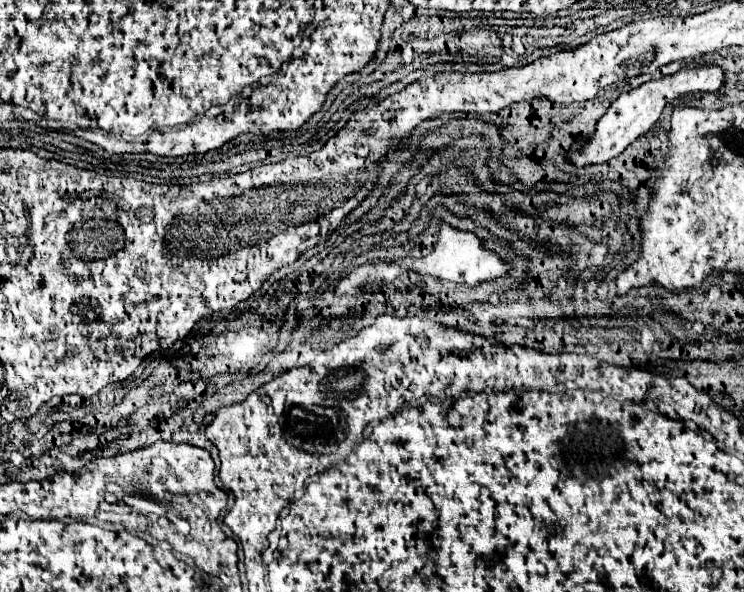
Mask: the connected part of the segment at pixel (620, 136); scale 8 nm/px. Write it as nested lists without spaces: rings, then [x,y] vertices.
[[[701,66],[701,68],[683,68],[677,74],[649,80],[635,90],[623,92],[617,100],[611,102],[609,110],[597,120],[595,132],[585,140],[579,152],[569,152],[567,160],[573,166],[587,166],[587,164],[603,164],[617,154],[621,154],[631,142],[635,142],[641,134],[645,134],[661,116],[665,102],[671,102],[689,92],[717,92],[723,86],[723,70],[717,66]]]

